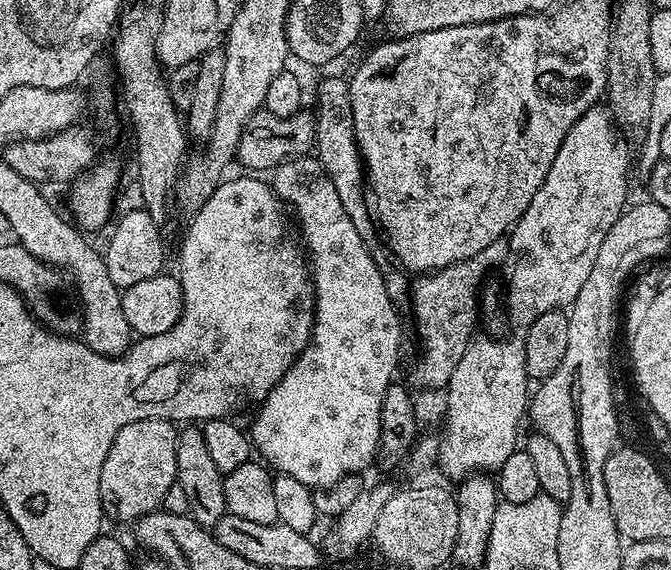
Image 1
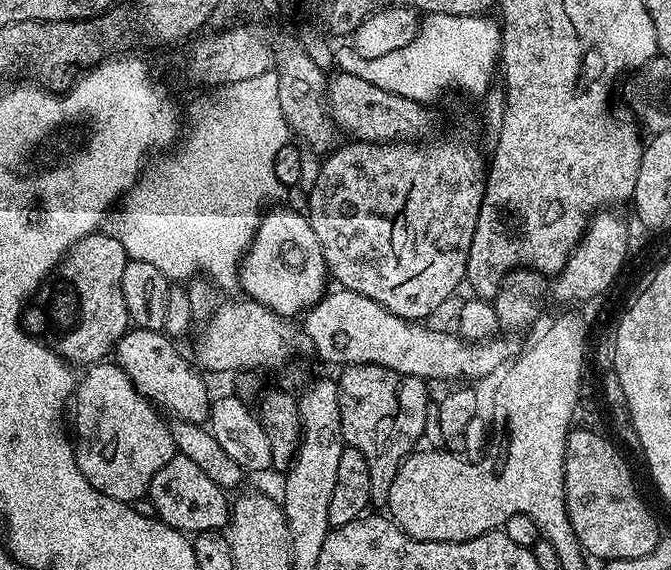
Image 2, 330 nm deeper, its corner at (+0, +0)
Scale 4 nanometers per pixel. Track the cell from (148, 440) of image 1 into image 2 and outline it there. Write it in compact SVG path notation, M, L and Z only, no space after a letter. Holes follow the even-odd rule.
M101 362L99 364L91 365L87 369L85 376L79 377L76 391L74 393L74 408L76 404L76 432L80 437L75 437L74 447L76 449L76 461L82 470L82 474L90 482L90 486L94 486L102 494L106 494L115 500L123 500L125 502L135 502L145 495L150 486L150 482L154 478L154 474L158 474L158 470L162 470L162 466L166 466L166 462L170 462L170 458L177 455L177 448L175 446L174 438L171 437L171 430L169 425L164 422L163 418L152 409L152 404L143 395L145 394L141 389L134 386L134 382L130 382L130 378L124 373L120 365L115 362Z

